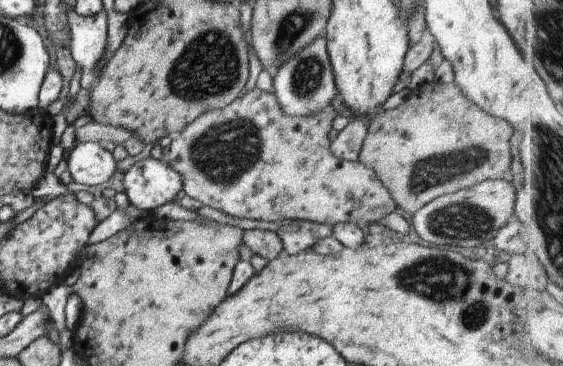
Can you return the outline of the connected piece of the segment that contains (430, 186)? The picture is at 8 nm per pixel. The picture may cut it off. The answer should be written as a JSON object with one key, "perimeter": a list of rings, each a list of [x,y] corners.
{"perimeter":[[[434,81],[430,84],[425,83],[419,87],[418,90],[412,90],[411,93],[407,94],[403,103],[392,109],[384,109],[381,113],[377,113],[377,117],[371,119],[366,129],[358,161],[365,163],[377,174],[379,181],[389,192],[391,199],[393,199],[399,209],[403,209],[407,217],[410,217],[415,209],[421,209],[421,205],[425,205],[425,203],[429,203],[432,199],[445,193],[451,193],[451,191],[457,191],[457,189],[467,189],[467,187],[471,187],[471,185],[483,181],[483,179],[499,179],[499,177],[503,177],[503,173],[509,169],[509,163],[511,163],[509,145],[511,131],[513,131],[513,129],[511,129],[511,125],[509,125],[507,121],[503,121],[503,119],[493,119],[491,115],[487,115],[487,113],[479,109],[477,105],[469,103],[469,101],[461,95],[461,91],[455,87],[453,82],[443,85],[441,82]]]}

